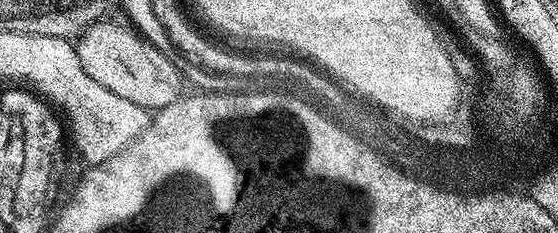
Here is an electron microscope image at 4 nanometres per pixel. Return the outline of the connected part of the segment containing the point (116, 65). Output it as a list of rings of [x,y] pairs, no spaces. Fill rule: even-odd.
[[[106,18],[92,24],[76,37],[75,47],[79,62],[83,62],[83,70],[87,70],[99,86],[107,86],[111,94],[119,94],[119,98],[127,98],[127,102],[135,102],[135,106],[146,110],[166,108],[178,100],[183,92],[181,71],[132,27],[124,23],[112,24],[111,20]]]

